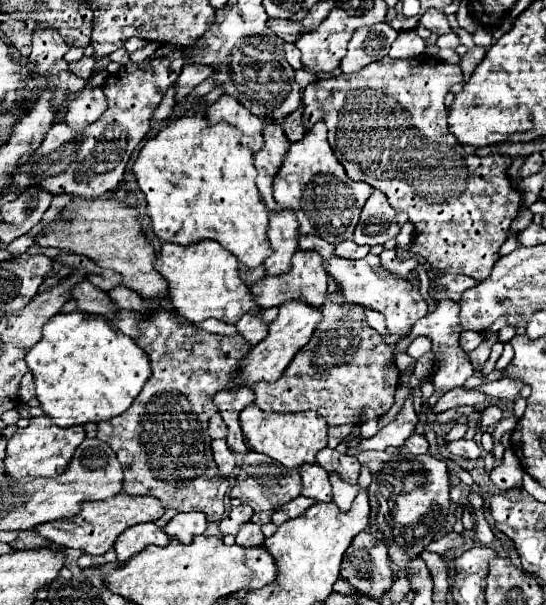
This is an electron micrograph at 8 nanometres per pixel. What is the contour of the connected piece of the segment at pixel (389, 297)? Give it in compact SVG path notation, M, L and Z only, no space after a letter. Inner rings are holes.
M369 253L365 259L359 259L359 261L331 257L329 261L325 261L325 269L337 281L345 299L349 299L351 303L357 303L365 309L373 309L373 311L383 313L387 319L387 329L391 333L405 337L407 331L411 329L411 325L427 313L427 301L419 293L419 281L415 285L409 277L405 279L401 275L391 273L389 269L385 269L381 265L379 255ZM415 289L417 289L417 293L415 293Z

